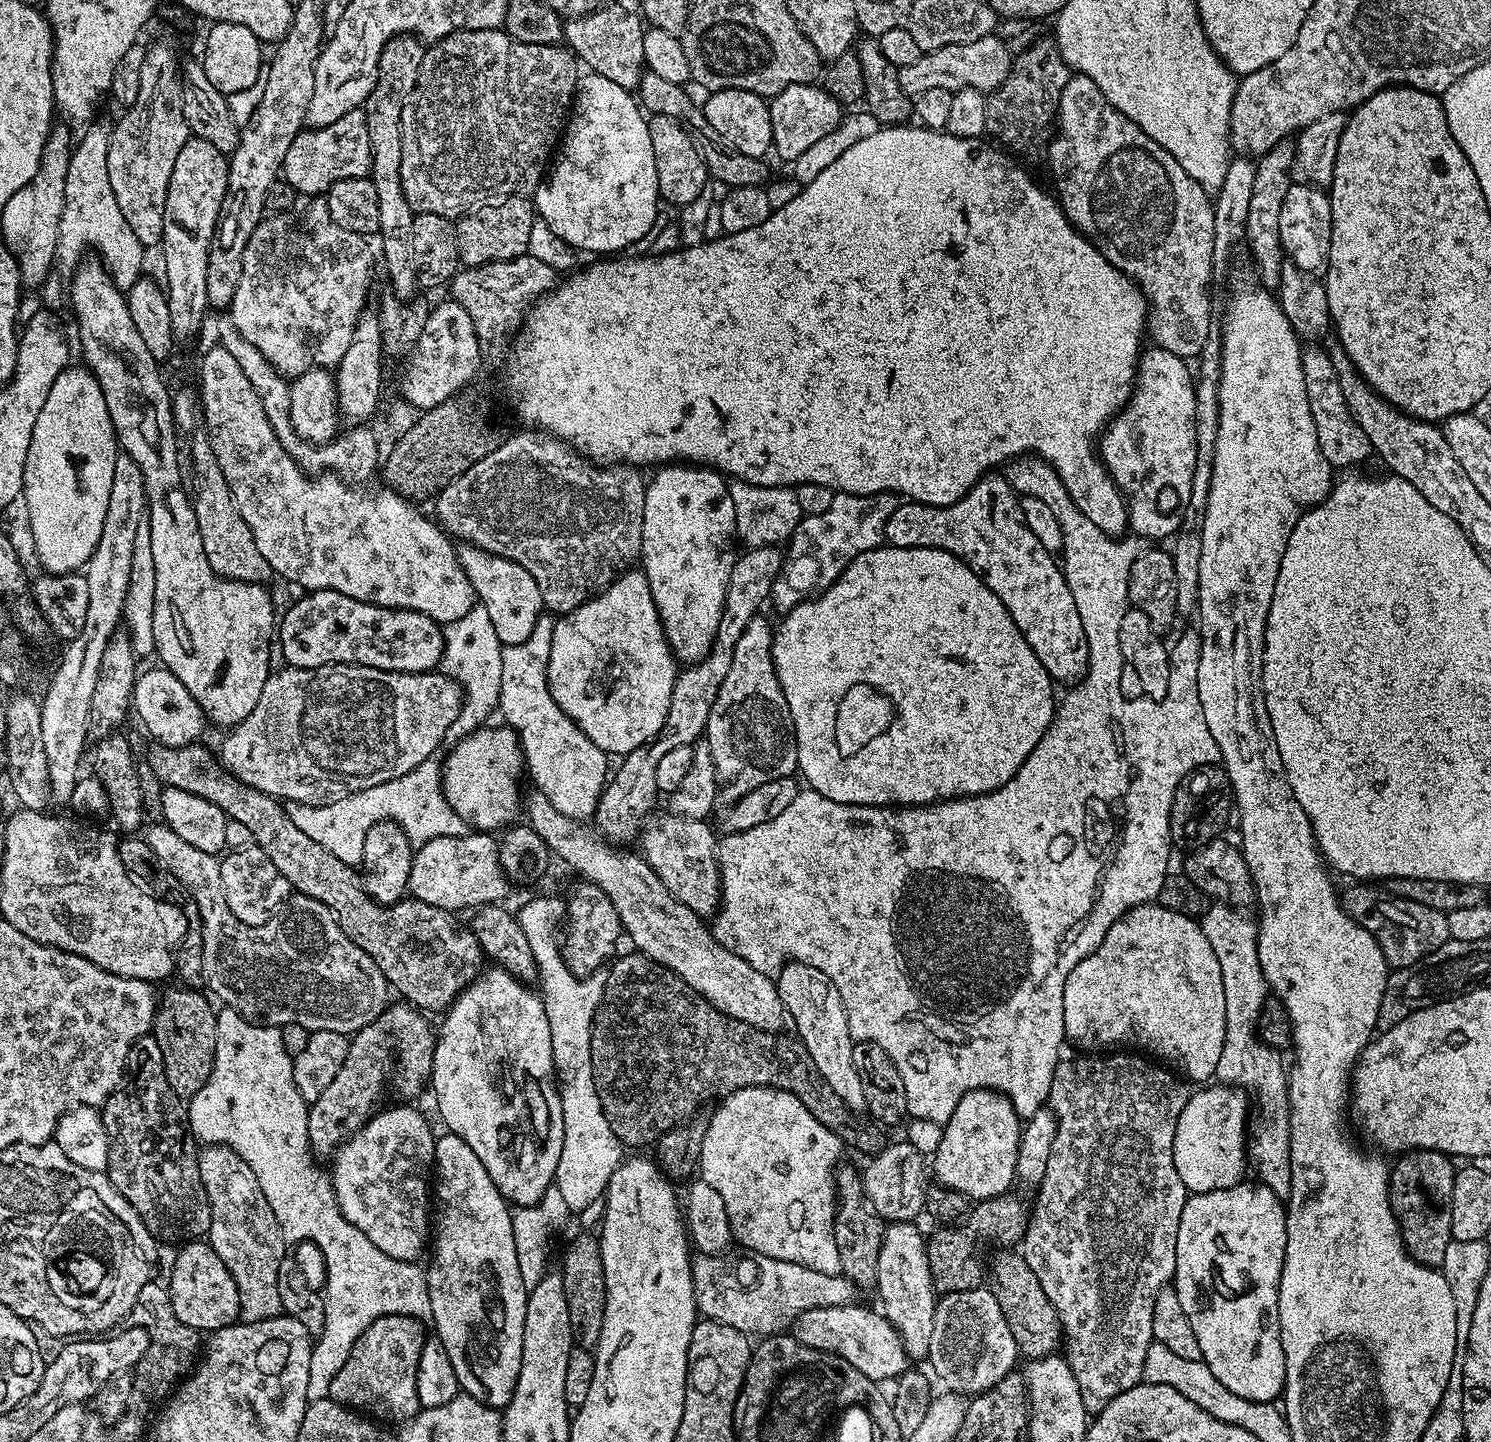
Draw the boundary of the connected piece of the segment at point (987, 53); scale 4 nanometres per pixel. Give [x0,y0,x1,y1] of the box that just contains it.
[898,34,1014,98]

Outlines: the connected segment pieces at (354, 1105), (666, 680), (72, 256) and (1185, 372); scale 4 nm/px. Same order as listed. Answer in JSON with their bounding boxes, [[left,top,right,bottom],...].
[[308,1002,436,1157],[548,570,678,758],[55,116,146,286],[1098,346,1196,542]]

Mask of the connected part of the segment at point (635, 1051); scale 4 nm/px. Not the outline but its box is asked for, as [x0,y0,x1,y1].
[590,950,882,1154]

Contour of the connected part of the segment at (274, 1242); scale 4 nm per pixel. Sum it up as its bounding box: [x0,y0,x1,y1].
[199,1144,286,1324]

